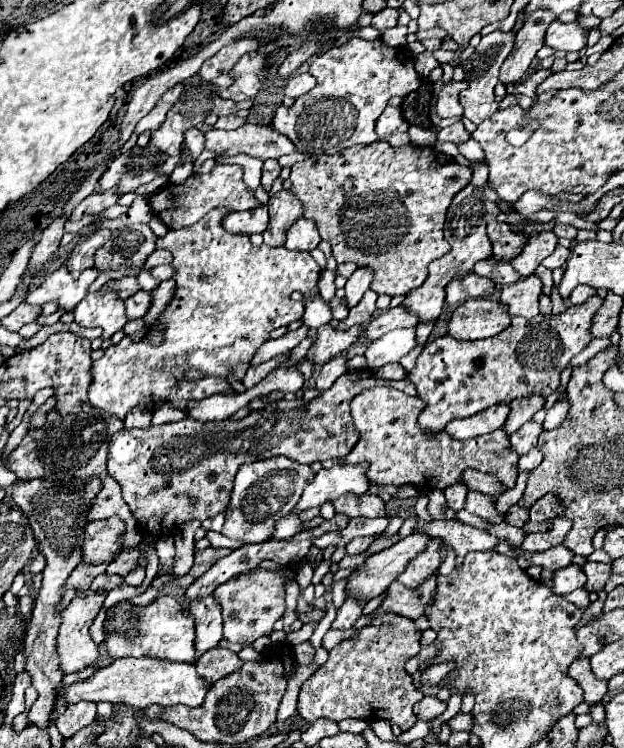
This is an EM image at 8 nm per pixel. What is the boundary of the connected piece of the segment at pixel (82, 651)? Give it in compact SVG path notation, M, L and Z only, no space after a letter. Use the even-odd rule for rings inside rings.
M91 588L79 590L75 594L75 598L71 600L71 604L63 610L63 622L61 622L59 636L57 636L57 652L59 652L59 658L61 658L61 670L65 674L79 672L79 670L83 670L87 666L97 664L99 648L97 648L97 644L89 636L89 626L97 618L97 614L99 614L105 598L107 598L105 590L91 590Z

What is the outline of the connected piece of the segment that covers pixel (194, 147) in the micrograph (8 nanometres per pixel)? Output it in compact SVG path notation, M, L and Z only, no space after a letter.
M191 128L185 132L183 144L191 150L191 156L197 158L201 154L201 150L205 148L205 136L203 136L203 132L199 132L199 128Z

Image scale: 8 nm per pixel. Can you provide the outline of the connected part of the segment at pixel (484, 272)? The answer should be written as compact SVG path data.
M481 260L475 270L475 274L483 276L483 278L489 278L493 280L495 284L501 284L501 286L509 286L509 284L515 284L521 276L519 272L509 264L509 262L497 262L497 260Z

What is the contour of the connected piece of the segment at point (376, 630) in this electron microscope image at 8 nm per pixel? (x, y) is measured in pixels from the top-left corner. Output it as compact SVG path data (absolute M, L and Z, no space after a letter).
M375 610L371 622L365 628L359 628L355 638L337 644L333 652L329 652L327 664L301 686L297 706L299 716L307 722L319 718L329 718L333 722L361 718L373 722L383 718L397 724L403 732L409 730L417 722L413 706L423 694L411 684L411 676L405 672L405 662L419 654L419 638L421 630L413 620L393 612Z

